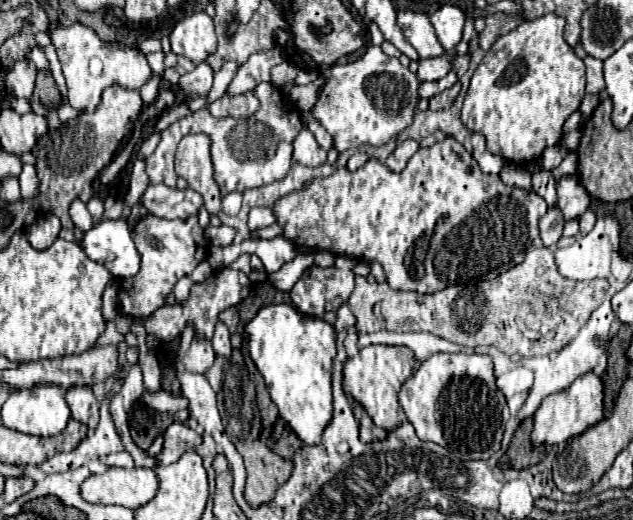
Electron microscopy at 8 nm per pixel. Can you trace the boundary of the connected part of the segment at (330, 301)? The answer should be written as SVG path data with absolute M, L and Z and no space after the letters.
M338 255L336 263L332 267L318 267L318 265L308 267L290 291L290 299L292 299L294 307L298 311L302 311L304 315L314 315L314 317L322 317L326 311L338 309L342 303L348 301L348 297L354 289L354 267L356 267L356 263L358 261L352 257Z

